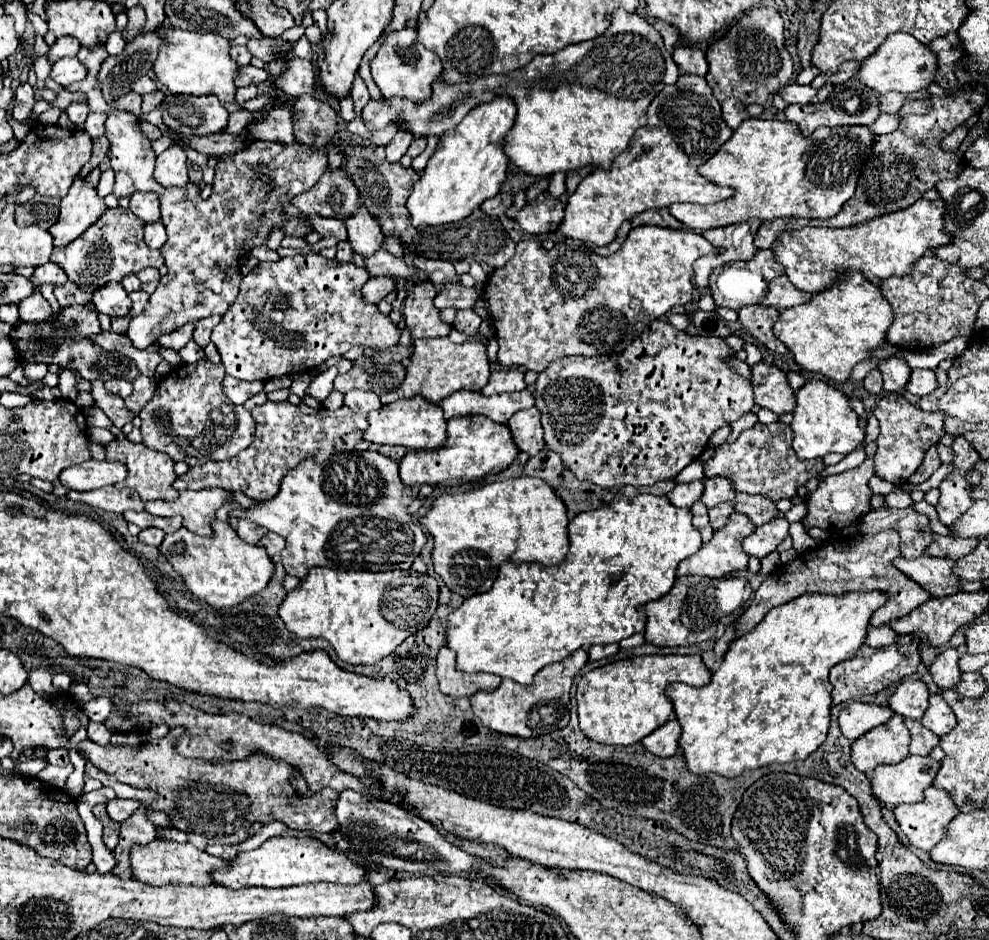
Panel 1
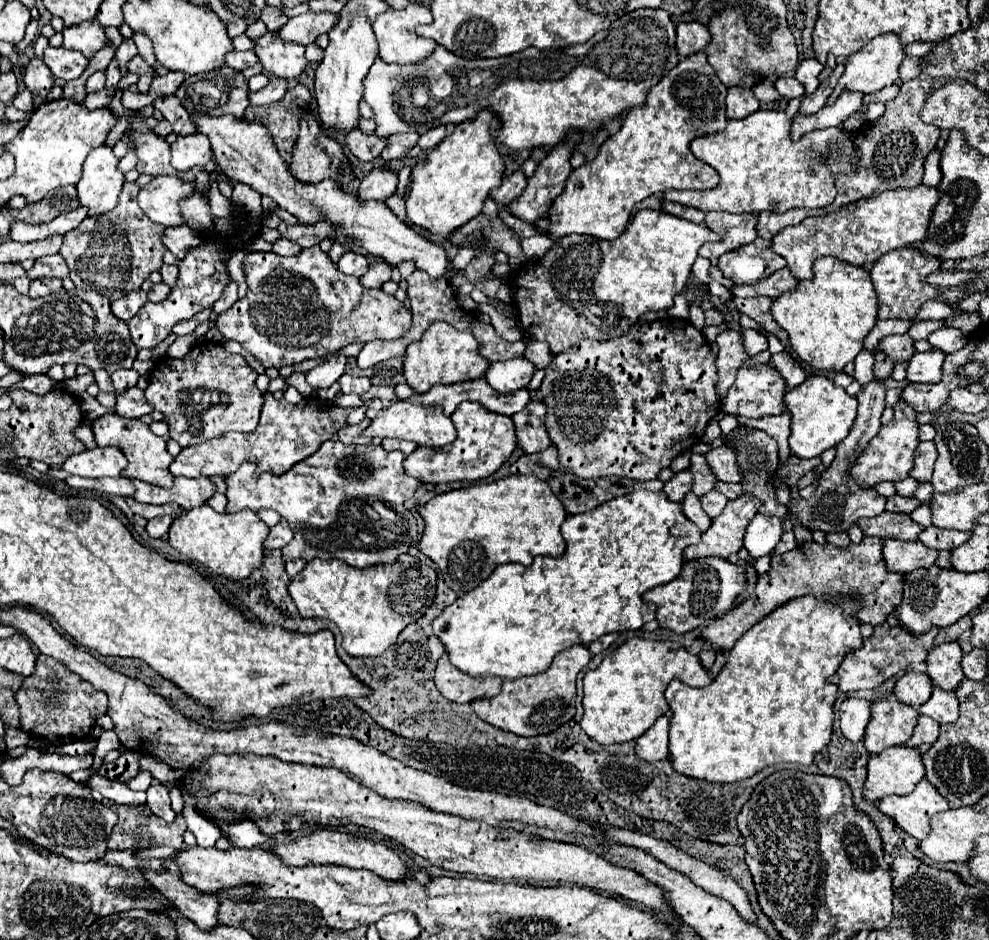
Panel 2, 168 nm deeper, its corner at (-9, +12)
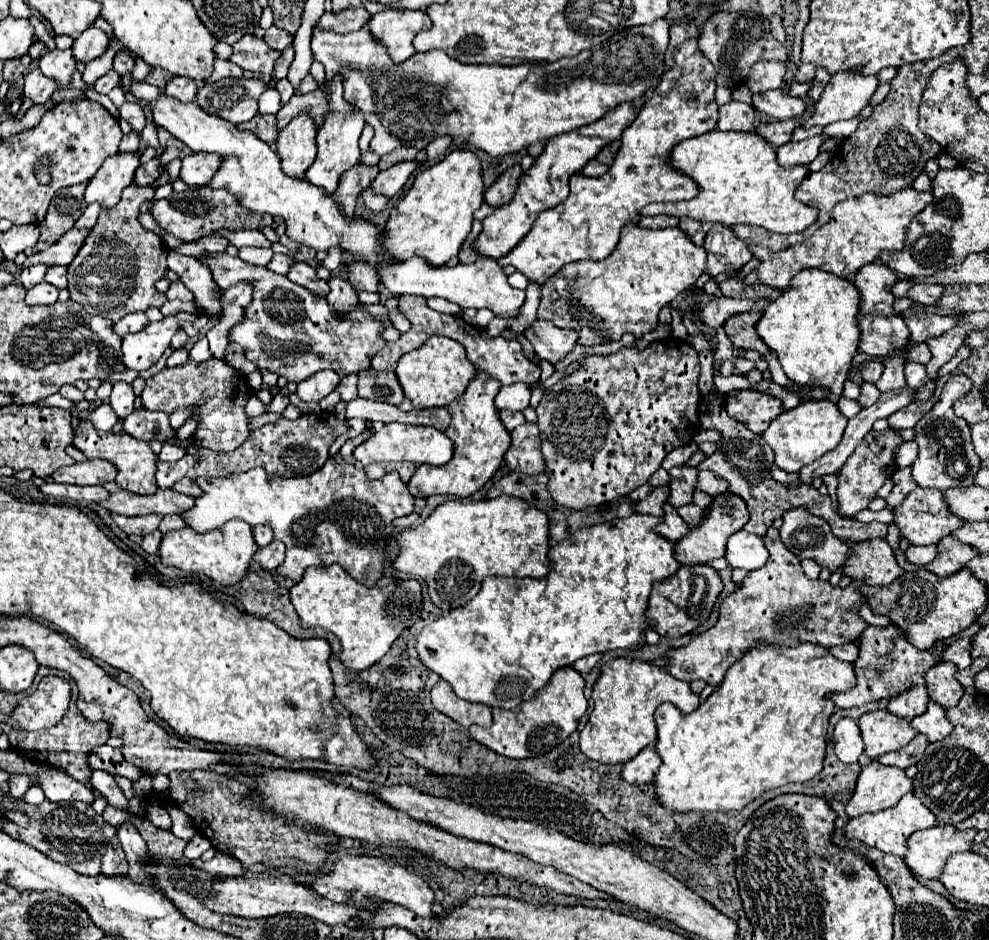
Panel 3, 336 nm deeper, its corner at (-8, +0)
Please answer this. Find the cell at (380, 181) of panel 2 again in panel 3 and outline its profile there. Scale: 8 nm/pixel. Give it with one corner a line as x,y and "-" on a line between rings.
410,160
410,162
398,162
392,168
380,172
376,176
376,180
372,182
372,190
376,194
384,194
388,198
392,198
398,190
402,190
402,186
408,182
408,178
412,176
412,172
416,172
420,168
418,160

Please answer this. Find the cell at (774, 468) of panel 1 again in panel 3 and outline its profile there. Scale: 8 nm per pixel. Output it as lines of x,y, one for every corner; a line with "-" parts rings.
700,470
698,472
696,488
706,492
708,496
718,496
718,492
726,492
728,490
726,480
722,480
720,476
714,476
714,472
710,472
710,470

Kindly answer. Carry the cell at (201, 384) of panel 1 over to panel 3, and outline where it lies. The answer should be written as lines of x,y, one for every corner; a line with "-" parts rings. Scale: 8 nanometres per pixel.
188,358
182,366
164,368
156,376
148,378
142,392
142,404
146,410
164,410
168,414
178,406
196,406
194,414
200,414
200,426
194,434
196,446
214,452
234,452
250,434
250,418
244,414
244,404
250,396
252,388
246,384
246,378
226,360
210,358
206,362
194,362

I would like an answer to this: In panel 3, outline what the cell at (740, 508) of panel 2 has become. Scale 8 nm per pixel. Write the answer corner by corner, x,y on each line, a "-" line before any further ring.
720,494
714,496
712,504
706,510
706,516
704,516
702,524
698,524
696,528
690,528
690,532
676,542
676,546
674,546
674,558
680,564
706,564
710,560
722,558
724,552
726,552
728,538
734,532
742,530
742,526
748,522
748,516
750,514
748,514
746,502
740,496
730,496
730,498
724,498

